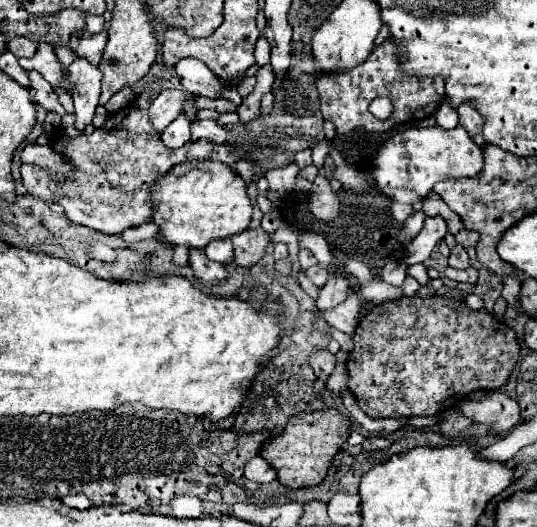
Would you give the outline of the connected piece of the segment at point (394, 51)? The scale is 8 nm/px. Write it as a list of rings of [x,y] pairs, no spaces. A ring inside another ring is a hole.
[[[391,37],[371,51],[363,63],[349,71],[319,73],[317,91],[321,97],[321,113],[325,119],[333,121],[337,133],[385,133],[391,127],[407,121],[421,121],[435,115],[445,99],[443,77],[411,77],[401,69],[401,51]],[[375,97],[387,97],[393,103],[393,113],[387,119],[377,119],[369,113],[369,105]]]

